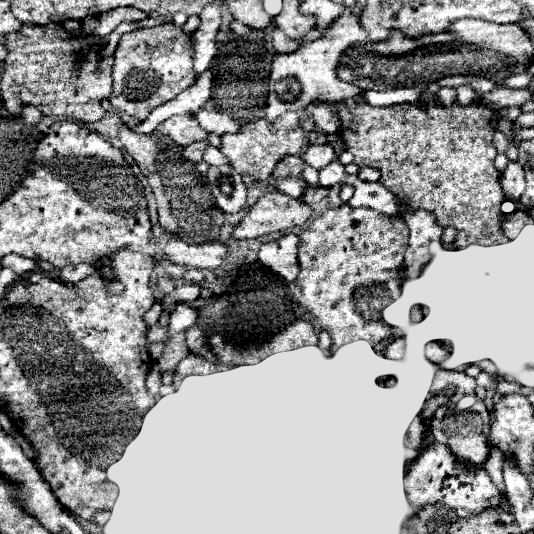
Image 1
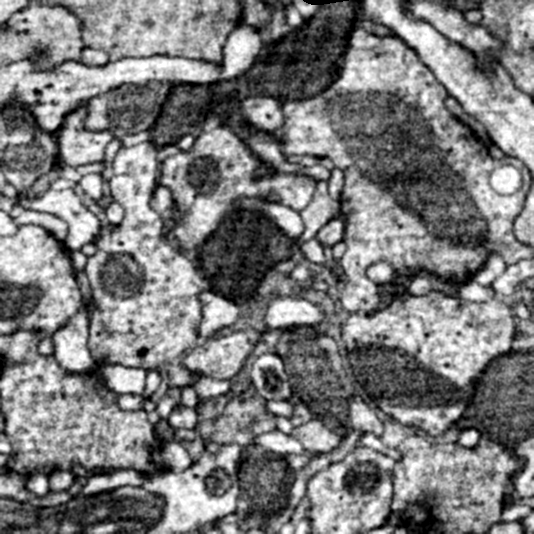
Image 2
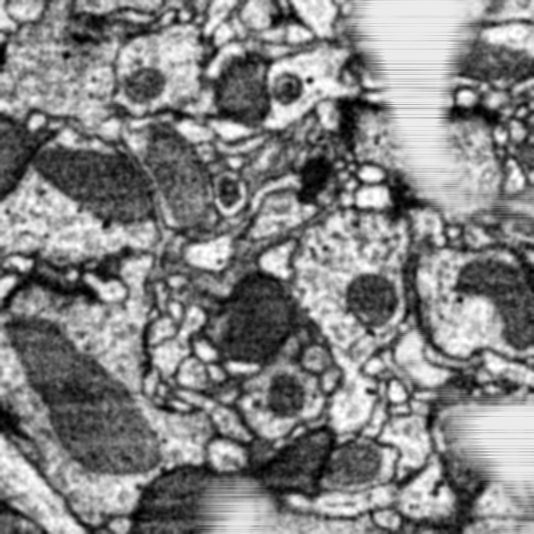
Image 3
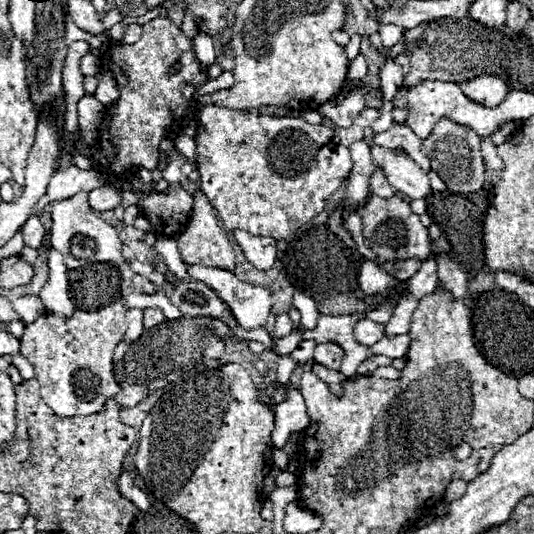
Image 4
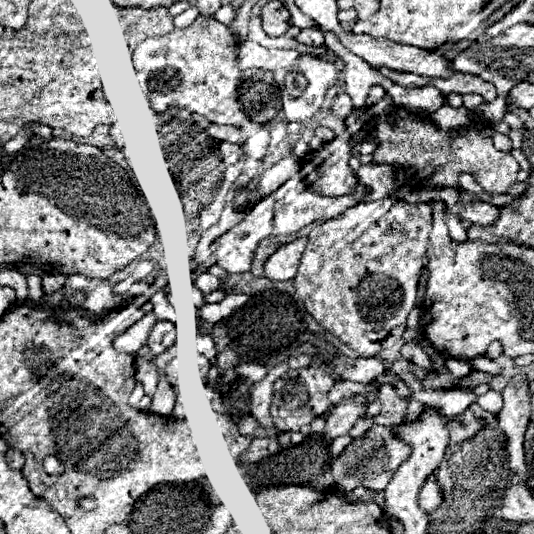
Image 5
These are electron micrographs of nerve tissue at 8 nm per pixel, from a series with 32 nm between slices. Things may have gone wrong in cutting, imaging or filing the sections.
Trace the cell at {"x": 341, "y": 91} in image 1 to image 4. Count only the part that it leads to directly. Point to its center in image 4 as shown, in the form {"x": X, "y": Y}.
{"x": 99, "y": 243}

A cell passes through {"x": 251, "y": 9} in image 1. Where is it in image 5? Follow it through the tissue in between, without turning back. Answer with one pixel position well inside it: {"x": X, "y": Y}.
{"x": 276, "y": 18}

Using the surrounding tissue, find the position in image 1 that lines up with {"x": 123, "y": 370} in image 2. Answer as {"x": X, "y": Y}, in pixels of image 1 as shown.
{"x": 375, "y": 206}

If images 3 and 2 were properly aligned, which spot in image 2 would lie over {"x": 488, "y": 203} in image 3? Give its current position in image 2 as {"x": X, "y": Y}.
{"x": 10, "y": 379}

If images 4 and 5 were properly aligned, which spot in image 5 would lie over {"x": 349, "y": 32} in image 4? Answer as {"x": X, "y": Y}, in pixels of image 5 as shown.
{"x": 496, "y": 360}

